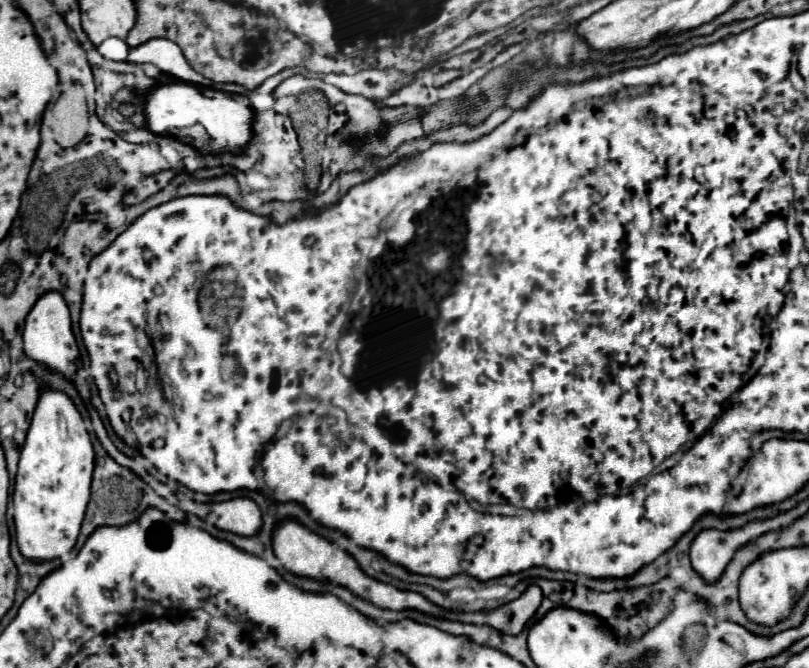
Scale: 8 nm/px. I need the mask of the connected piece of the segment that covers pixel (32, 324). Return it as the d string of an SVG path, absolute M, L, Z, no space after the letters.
M55 290L45 292L35 302L35 306L31 308L31 312L25 320L23 342L25 342L25 354L31 360L65 374L65 378L69 378L69 380L75 376L75 372L79 368L79 346L77 346L77 340L73 336L67 302L59 292L55 292Z

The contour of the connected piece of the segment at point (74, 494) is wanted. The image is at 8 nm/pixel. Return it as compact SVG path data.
M39 388L39 402L21 448L13 490L17 544L25 558L43 562L69 554L89 502L91 474L93 446L75 404L65 392Z

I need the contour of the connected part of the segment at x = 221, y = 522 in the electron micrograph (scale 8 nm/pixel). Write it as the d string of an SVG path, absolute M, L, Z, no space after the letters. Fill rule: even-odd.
M233 498L209 504L203 520L239 536L253 536L261 528L261 510L251 498Z

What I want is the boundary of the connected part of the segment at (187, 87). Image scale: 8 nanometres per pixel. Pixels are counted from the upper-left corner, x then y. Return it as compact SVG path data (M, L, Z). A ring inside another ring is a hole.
M167 82L157 84L145 100L147 128L155 134L169 134L181 142L189 142L203 154L221 152L241 152L249 142L249 126L253 120L253 110L243 106L223 94L205 96L199 86L187 82ZM173 108L175 116L173 116Z

